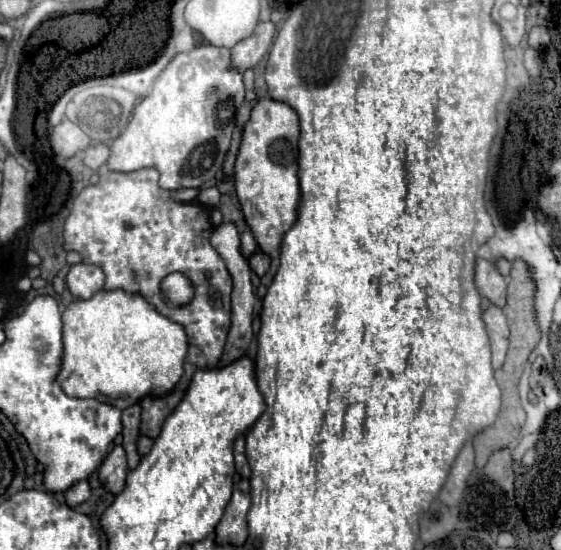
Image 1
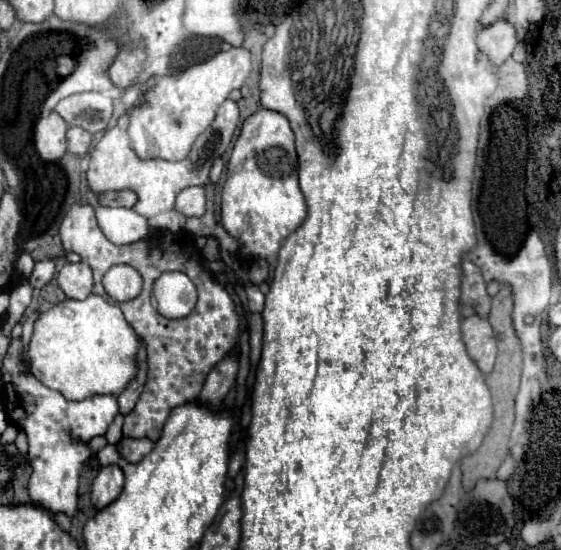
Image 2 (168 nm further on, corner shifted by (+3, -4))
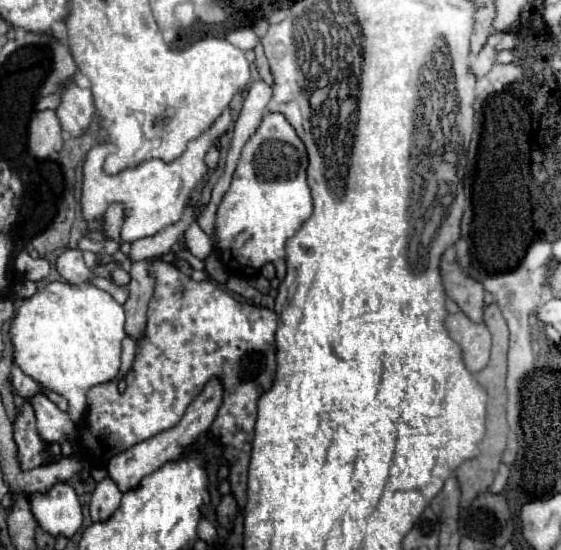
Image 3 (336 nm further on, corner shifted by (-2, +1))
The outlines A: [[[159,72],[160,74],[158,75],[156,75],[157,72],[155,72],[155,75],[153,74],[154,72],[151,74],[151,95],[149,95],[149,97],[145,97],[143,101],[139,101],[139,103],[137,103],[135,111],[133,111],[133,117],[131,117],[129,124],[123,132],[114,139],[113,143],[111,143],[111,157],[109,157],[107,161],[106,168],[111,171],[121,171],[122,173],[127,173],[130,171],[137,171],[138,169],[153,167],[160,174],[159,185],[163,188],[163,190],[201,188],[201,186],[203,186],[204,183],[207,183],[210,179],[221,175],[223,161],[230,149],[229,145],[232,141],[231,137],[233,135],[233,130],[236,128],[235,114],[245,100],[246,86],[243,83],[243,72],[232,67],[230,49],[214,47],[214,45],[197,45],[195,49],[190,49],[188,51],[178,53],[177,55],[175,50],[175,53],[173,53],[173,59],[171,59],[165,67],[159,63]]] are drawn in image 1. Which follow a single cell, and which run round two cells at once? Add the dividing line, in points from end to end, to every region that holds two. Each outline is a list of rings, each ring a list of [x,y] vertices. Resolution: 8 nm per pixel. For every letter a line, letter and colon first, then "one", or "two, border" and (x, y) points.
A: one

